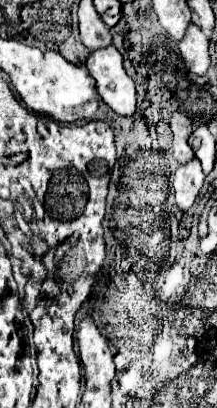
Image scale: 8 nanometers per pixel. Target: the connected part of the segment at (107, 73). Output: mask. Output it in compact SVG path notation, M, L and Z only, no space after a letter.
M114 45L90 51L86 67L96 79L96 89L102 101L118 115L134 115L136 89L134 81L122 67L120 51Z

